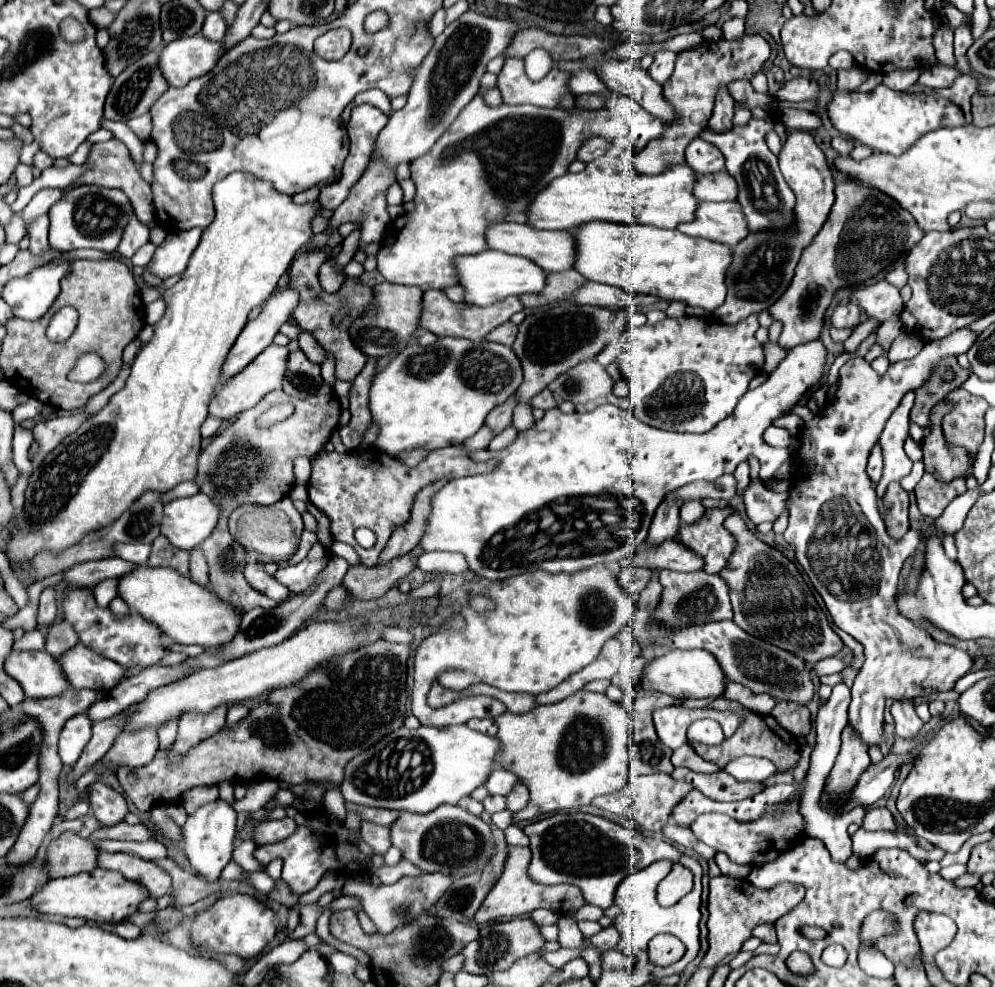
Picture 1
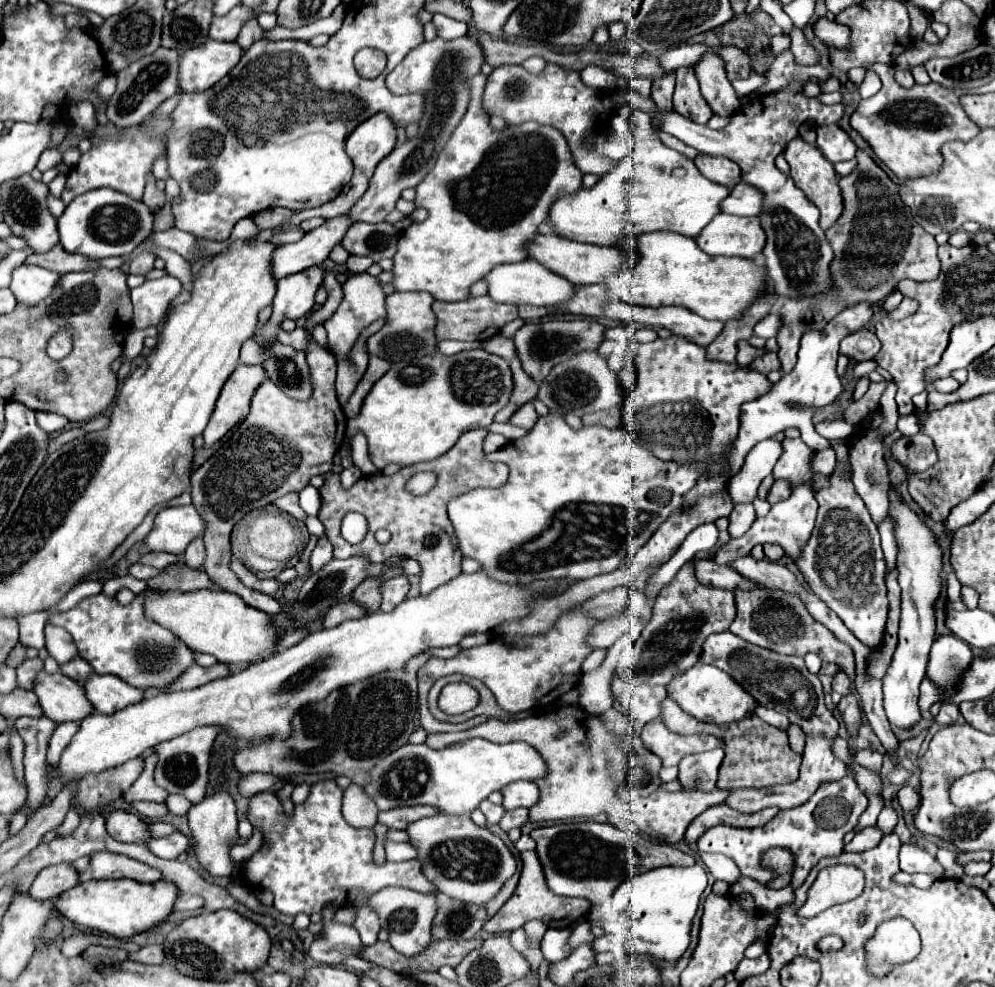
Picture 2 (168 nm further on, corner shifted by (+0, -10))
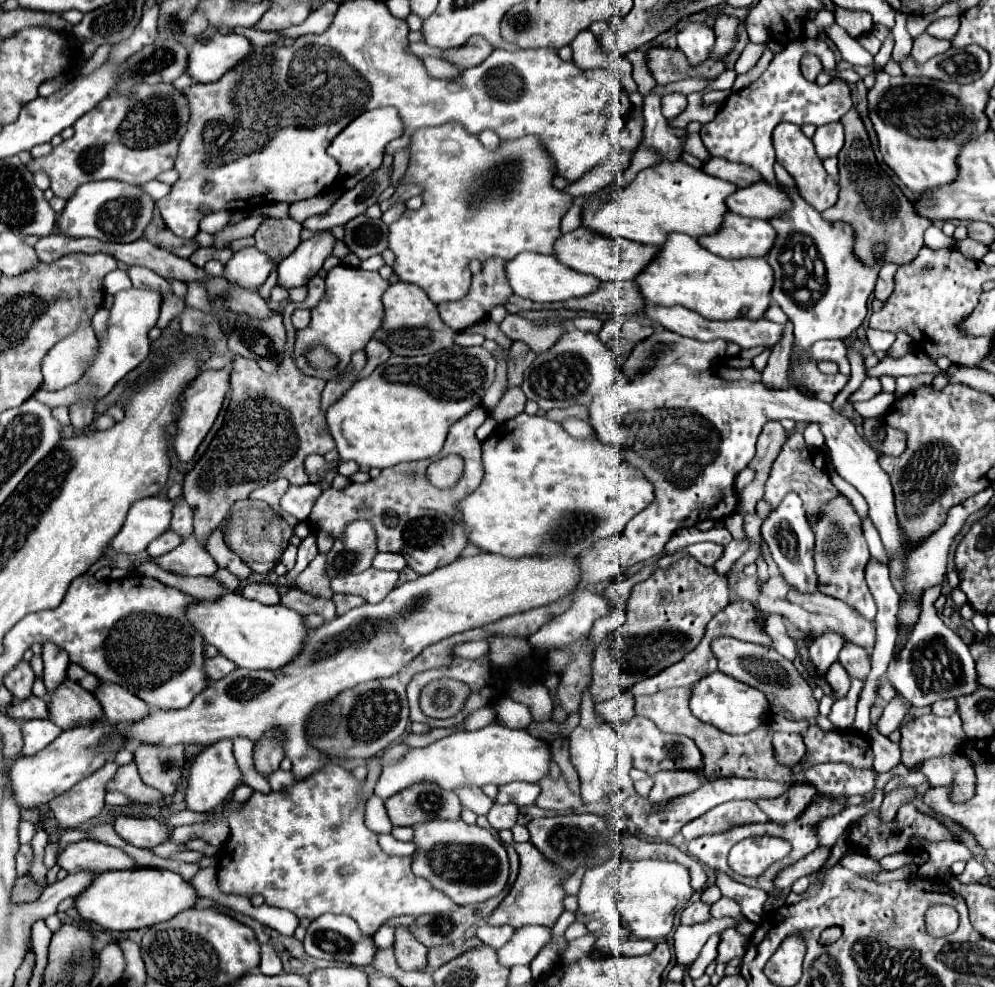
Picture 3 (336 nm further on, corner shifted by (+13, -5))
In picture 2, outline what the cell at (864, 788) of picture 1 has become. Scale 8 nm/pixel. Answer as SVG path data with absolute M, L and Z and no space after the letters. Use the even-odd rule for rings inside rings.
M847 774L845 778L833 784L825 784L825 788L819 788L815 796L809 800L809 804L803 804L801 808L781 810L769 824L761 828L733 828L725 824L713 826L709 832L705 832L705 836L697 840L697 848L699 852L719 852L729 856L739 866L743 876L767 884L771 876L761 876L761 868L759 868L761 854L771 846L787 846L797 856L797 868L793 872L791 884L793 888L799 888L809 876L811 868L821 858L839 856L843 852L843 836L855 828L865 808L867 808L867 796L861 792L857 782Z

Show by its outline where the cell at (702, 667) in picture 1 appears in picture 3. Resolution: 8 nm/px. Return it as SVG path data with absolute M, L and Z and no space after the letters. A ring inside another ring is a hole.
M714 671L694 683L688 705L690 705L690 711L694 717L698 717L700 721L710 723L726 733L732 733L732 735L742 735L742 733L752 731L760 723L768 721L772 715L770 705L764 699L762 691L756 691L754 687L740 683L720 671Z

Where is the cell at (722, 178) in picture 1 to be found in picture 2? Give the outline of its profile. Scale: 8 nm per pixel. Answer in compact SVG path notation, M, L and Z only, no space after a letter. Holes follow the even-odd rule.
M737 184L721 204L721 210L735 216L761 216L763 192L751 184Z

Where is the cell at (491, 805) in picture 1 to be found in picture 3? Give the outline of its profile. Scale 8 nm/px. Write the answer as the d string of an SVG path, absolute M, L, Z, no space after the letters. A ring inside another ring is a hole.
M464 787L464 789L456 791L456 795L460 797L462 807L472 809L476 815L486 815L494 805L494 801L490 797L486 797L480 787Z

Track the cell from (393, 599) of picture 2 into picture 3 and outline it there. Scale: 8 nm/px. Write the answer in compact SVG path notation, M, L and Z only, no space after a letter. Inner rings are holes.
M370 567L362 573L334 579L334 593L352 593L364 597L368 603L378 603L396 587L396 581L396 571L378 571Z

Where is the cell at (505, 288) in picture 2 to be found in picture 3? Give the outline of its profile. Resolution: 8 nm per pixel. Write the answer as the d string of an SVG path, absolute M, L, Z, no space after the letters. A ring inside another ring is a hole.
M520 253L512 261L508 261L506 279L516 295L526 297L530 301L565 301L570 298L582 297L582 295L592 293L600 283L592 275L584 275L584 273L564 267L552 255L540 255L540 253Z

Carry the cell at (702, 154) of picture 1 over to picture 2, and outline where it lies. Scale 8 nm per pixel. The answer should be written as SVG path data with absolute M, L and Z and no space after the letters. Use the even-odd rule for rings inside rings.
M701 154L695 158L695 162L697 168L701 168L701 174L717 184L725 184L733 188L741 182L741 168L729 158L711 158Z

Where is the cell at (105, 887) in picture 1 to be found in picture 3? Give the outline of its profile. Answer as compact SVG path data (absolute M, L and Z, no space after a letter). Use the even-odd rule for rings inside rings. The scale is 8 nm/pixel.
M126 869L100 873L88 889L74 897L74 907L84 921L98 923L108 931L130 931L150 927L160 921L172 919L176 913L194 907L196 893L174 871L162 869Z

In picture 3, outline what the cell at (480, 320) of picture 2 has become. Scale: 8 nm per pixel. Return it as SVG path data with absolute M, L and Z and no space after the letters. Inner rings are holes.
M488 259L484 265L482 265L482 273L472 277L472 287L468 291L468 295L460 301L450 301L450 303L440 303L438 305L438 313L440 313L440 319L454 331L454 333L460 333L476 323L482 323L488 319L492 307L496 305L504 305L508 301L508 295L512 293L510 285L506 283L506 277L504 277L504 259Z

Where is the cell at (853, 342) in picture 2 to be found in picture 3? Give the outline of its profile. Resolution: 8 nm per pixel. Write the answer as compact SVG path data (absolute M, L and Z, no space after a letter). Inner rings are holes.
M818 341L812 347L812 355L816 361L828 359L838 363L839 372L844 375L850 375L850 365L846 357L846 347L844 341Z

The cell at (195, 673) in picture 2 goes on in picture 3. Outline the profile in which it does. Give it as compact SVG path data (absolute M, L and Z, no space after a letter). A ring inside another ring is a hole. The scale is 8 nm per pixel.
M216 655L216 657L204 661L204 673L206 673L206 677L208 677L210 681L222 679L222 677L226 677L230 671L234 671L234 669L236 669L236 665L234 665L232 661L224 659L222 655Z

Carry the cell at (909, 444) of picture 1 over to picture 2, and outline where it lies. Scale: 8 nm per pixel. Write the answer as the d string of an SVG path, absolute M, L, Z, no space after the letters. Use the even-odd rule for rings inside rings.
M915 413L908 416L899 416L897 429L903 436L913 436L919 432Z

